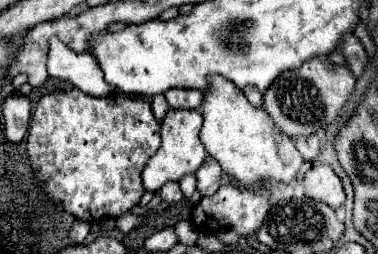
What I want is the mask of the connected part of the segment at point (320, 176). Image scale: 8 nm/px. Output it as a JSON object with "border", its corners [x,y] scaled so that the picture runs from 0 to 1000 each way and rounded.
{"border":[[[865,646],[833,654],[807,685],[807,764],[828,787],[870,803],[876,819],[897,819],[913,795],[902,709]]]}

